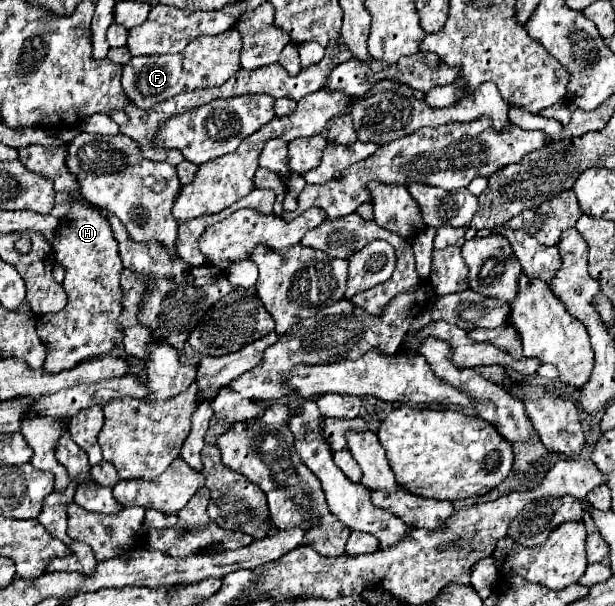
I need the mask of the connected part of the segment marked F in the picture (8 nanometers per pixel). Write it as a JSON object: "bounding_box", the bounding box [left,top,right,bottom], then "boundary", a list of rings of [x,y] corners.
{"bounding_box":[121,29,241,109],"boundary":[[[229,29],[221,35],[197,37],[181,53],[175,55],[133,57],[131,63],[127,63],[123,69],[121,77],[123,91],[131,103],[149,109],[183,91],[221,85],[239,71],[239,55],[241,55],[241,33],[237,29]]]}

